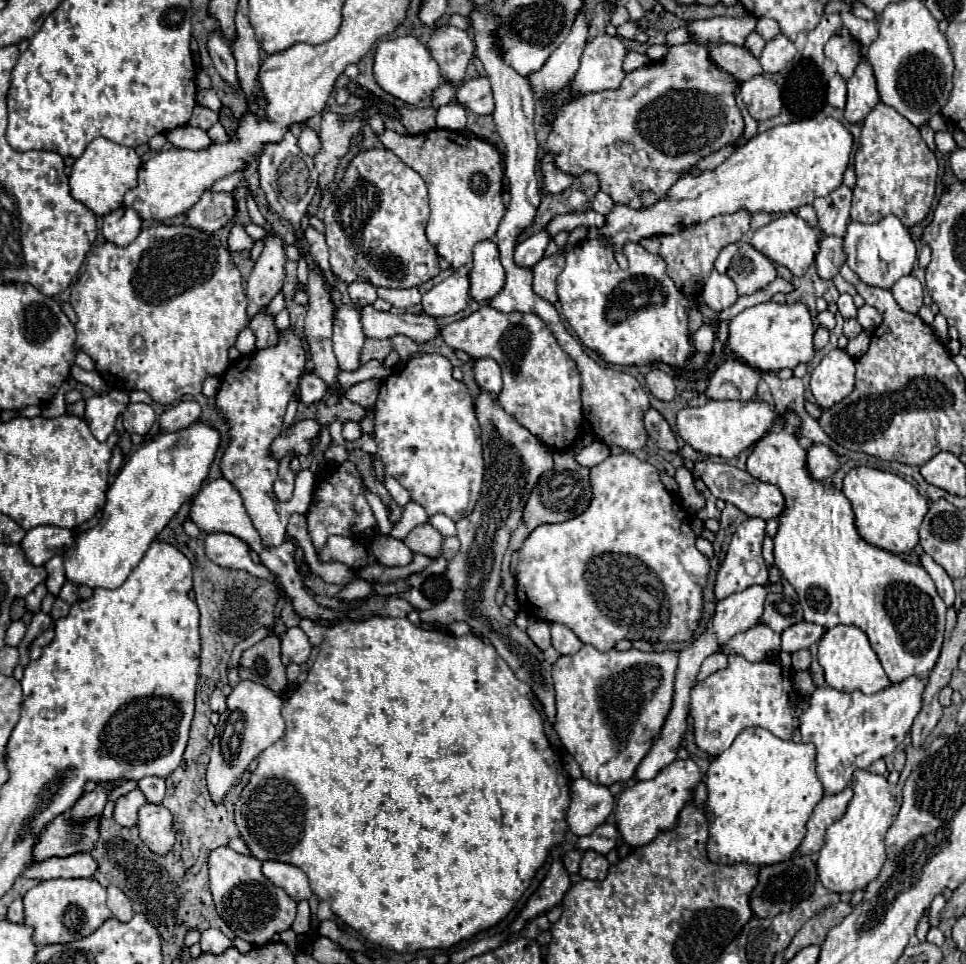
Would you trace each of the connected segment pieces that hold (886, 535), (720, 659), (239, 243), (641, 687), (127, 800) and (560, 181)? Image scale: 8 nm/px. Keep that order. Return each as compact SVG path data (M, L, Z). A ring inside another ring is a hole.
M859 466L847 472L843 494L851 500L855 524L865 542L891 554L909 554L919 542L919 526L927 514L927 500L903 478L891 472L881 472L869 466Z
M717 652L717 654L713 654L713 656L707 656L707 658L705 658L705 662L701 664L699 674L697 674L697 682L705 680L709 674L713 674L713 672L717 672L717 670L725 668L725 666L727 666L727 658L725 658L725 654L723 654L723 652Z
M233 226L229 232L229 250L231 252L241 252L241 250L249 250L255 244L255 240L245 232L245 228L241 226Z
M583 644L583 648L577 654L561 656L553 664L555 706L557 706L555 730L567 752L581 766L583 776L589 782L611 786L615 782L625 782L635 774L635 768L653 746L653 740L661 732L667 714L671 710L677 662L679 662L679 652L675 650L641 652L631 648L619 652L613 648L609 652L599 652L591 644Z
M139 788L131 790L127 796L121 796L117 800L117 804L115 804L115 814L113 814L115 822L121 824L121 826L125 826L125 828L137 826L137 812L139 812L139 808L145 802L147 800L145 800L145 796L143 796L143 792Z
M545 152L541 158L541 176L543 176L543 188L549 194L559 194L563 190L567 190L573 182L575 176L563 172L561 168L557 168L555 164L557 154L555 152Z

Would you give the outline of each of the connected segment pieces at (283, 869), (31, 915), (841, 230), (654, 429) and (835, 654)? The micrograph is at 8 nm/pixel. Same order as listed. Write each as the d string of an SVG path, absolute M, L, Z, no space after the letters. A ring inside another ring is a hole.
M267 860L267 862L263 862L263 874L275 886L281 886L293 900L303 900L303 898L309 900L309 896L311 896L309 880L307 880L305 872L299 870L297 866Z
M75 878L75 880L45 880L27 890L23 896L25 904L25 924L35 930L33 942L43 948L49 944L65 944L95 932L111 912L105 904L107 892L95 878Z
M841 184L833 192L823 198L813 200L813 208L817 210L819 228L827 236L843 238L849 224L849 210L851 210L851 188Z
M649 408L645 412L645 430L647 430L649 438L659 448L669 450L669 452L677 452L677 440L675 440L675 434L671 432L671 426L655 408Z
M835 626L825 632L819 642L819 664L825 670L825 682L839 692L861 690L865 694L875 694L889 688L891 680L885 674L877 654L873 652L867 634L857 626Z

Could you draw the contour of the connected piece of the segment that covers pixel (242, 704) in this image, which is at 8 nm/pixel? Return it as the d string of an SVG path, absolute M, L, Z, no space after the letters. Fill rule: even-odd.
M241 680L227 696L227 710L221 714L217 734L211 742L211 758L207 764L207 790L215 804L223 804L227 794L241 782L243 772L265 748L275 744L285 732L281 718L281 698L269 688Z

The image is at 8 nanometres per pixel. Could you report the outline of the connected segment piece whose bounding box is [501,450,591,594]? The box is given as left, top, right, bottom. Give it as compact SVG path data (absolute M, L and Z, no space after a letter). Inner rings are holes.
M565 450L565 452L555 452L555 466L553 470L545 472L539 482L535 484L527 504L525 504L525 510L523 510L523 518L521 518L521 524L517 526L517 530L513 532L511 536L511 542L509 542L508 549L503 557L501 565L501 583L505 592L513 594L516 592L516 580L511 576L510 563L513 552L521 548L521 544L527 540L527 536L541 524L549 524L549 522L565 522L565 520L571 520L575 516L579 516L581 512L585 512L585 508L589 506L589 500L591 500L591 486L589 486L589 468L583 468L579 466L575 460L573 460L573 450Z

